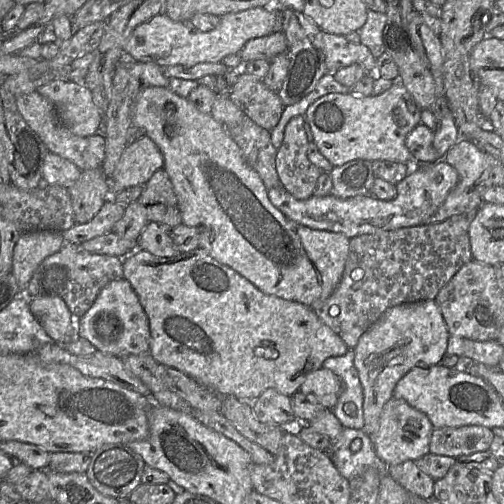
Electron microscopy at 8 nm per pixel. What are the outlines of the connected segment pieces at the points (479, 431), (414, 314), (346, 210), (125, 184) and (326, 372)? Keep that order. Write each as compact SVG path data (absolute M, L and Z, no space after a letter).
M480 425L434 428L429 451L431 454L458 458L489 451L494 437L492 429Z
M435 300L402 303L388 309L359 338L354 365L363 389L362 431L372 442L379 428L384 405L393 397L397 382L412 368L438 365L443 359L450 333Z
M444 160L434 163L414 162L407 177L396 184L397 196L393 200L381 200L371 195L342 199L333 194L322 197L314 194L308 199L299 200L283 187L268 189L268 198L286 217L298 224L314 230L342 233L352 239L363 234L427 224L427 220L443 204L458 180L457 170Z
M147 135L127 144L110 179L109 196L133 186L144 186L163 165L161 151Z
M322 367L305 376L299 391L313 394L326 409L333 409L342 390L340 378L331 370Z

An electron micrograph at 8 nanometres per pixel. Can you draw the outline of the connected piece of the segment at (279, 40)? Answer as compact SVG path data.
M275 31L267 36L249 40L240 50L243 63L251 60L271 60L275 56L288 51L288 43L283 31Z

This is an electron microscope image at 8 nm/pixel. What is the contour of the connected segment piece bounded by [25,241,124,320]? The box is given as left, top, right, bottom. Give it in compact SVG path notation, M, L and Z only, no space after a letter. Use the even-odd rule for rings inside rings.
M66 241L57 253L47 257L34 272L25 296L28 299L46 295L59 296L78 320L90 309L101 290L119 279L124 279L123 258L89 253L80 244Z

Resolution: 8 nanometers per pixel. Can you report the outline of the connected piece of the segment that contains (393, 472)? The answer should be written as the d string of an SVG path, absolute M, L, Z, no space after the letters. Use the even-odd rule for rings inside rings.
M407 460L396 465L387 465L387 474L403 486L408 493L424 499L433 498L435 480L422 471L414 461Z

